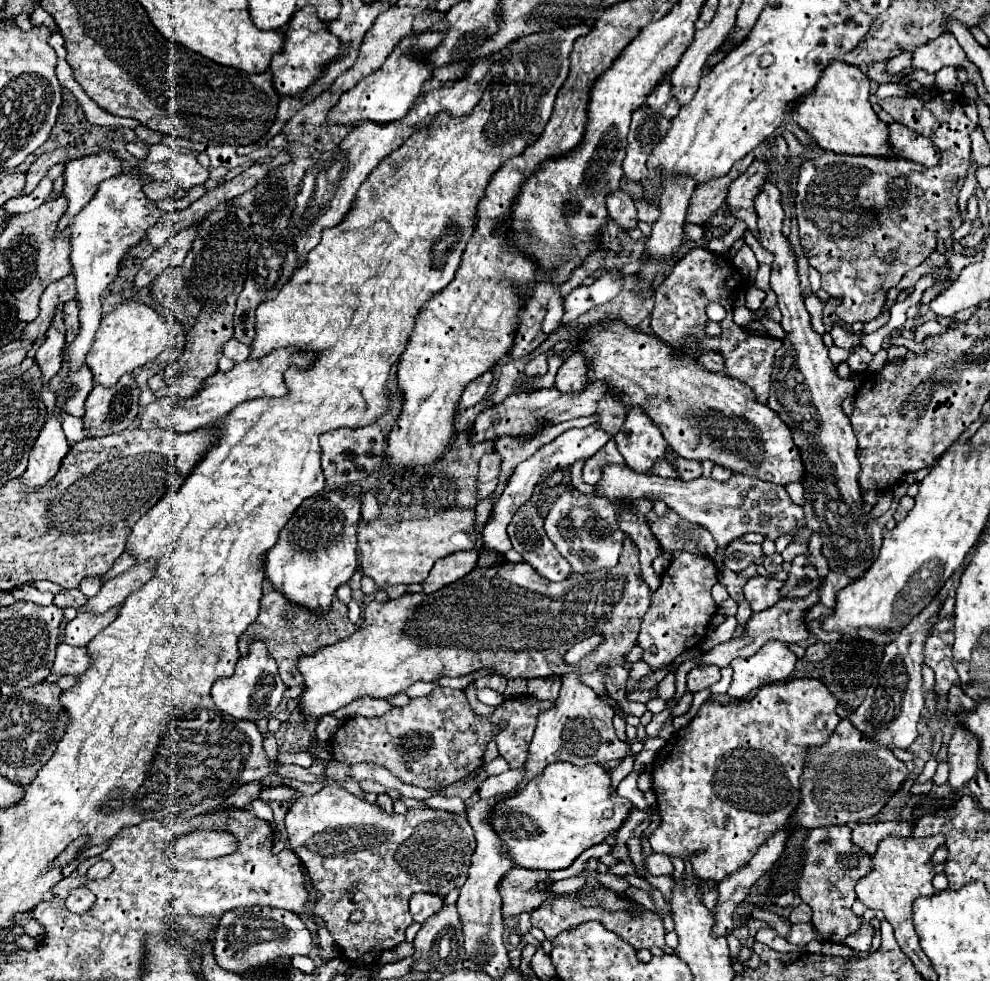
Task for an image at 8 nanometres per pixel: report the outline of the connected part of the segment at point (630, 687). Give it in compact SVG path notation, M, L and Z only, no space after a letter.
M639 660L639 662L631 664L631 666L629 666L629 680L627 680L627 686L625 686L627 694L631 694L631 692L635 690L635 686L637 686L637 680L639 680L639 678L649 676L649 674L651 674L651 668L649 668L643 660Z

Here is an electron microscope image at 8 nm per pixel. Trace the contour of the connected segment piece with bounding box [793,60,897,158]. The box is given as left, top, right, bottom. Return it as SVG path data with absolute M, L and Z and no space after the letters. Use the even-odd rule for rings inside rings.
M837 60L825 68L813 94L807 94L797 110L793 110L793 120L807 130L823 150L857 156L897 156L889 144L889 126L879 120L869 104L869 78L845 62Z

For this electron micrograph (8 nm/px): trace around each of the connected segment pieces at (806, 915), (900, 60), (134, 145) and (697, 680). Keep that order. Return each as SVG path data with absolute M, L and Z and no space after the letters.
M799 904L791 916L789 916L791 924L799 924L799 922L811 922L811 908L807 904Z
M903 52L901 56L895 56L893 60L889 60L889 64L887 64L887 74L901 74L901 72L905 72L905 70L909 70L911 68L911 52Z
M129 142L127 144L127 152L139 160L145 160L149 154L149 146L145 142Z
M705 666L705 668L693 668L687 676L687 690L689 692L699 692L709 688L711 684L719 682L721 674L717 666Z

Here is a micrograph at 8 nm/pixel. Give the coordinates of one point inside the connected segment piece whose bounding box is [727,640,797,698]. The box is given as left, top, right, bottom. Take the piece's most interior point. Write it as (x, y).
(774, 662)

